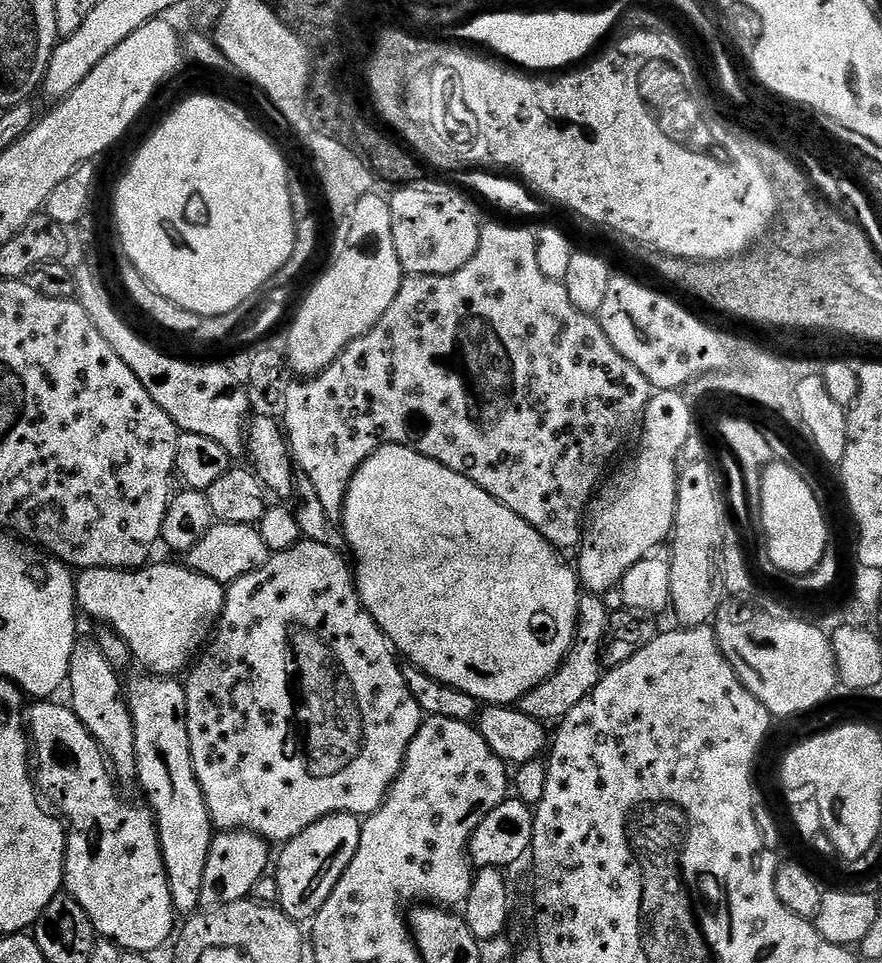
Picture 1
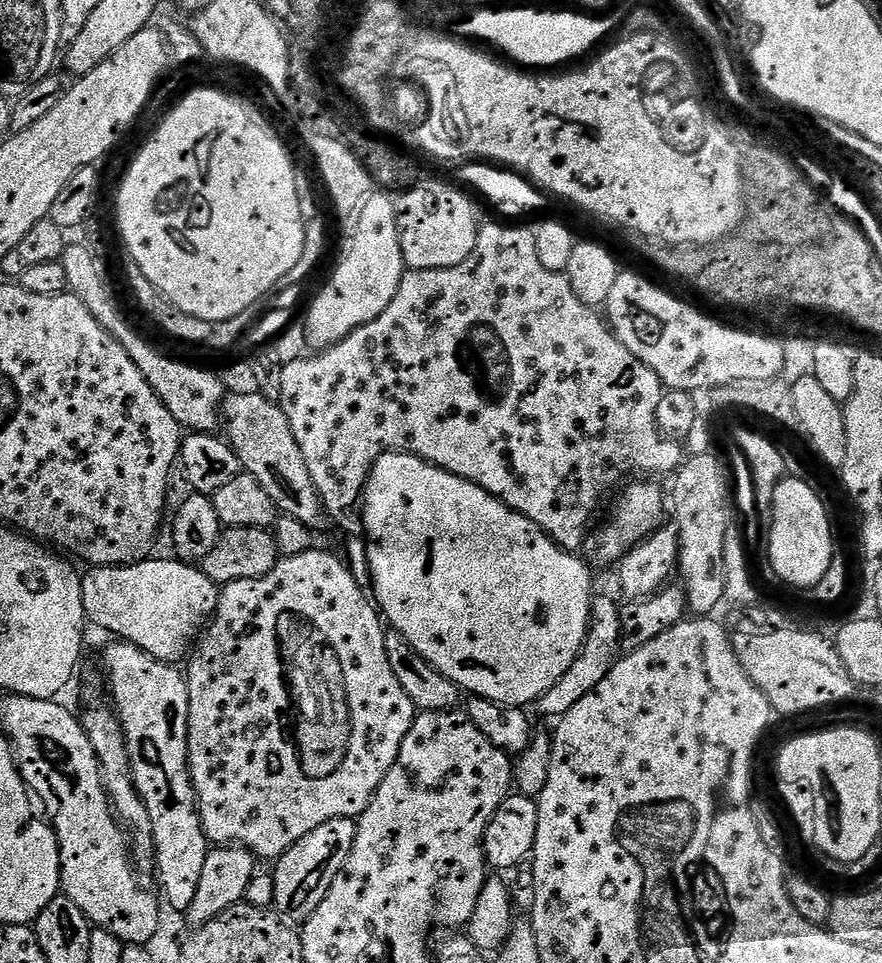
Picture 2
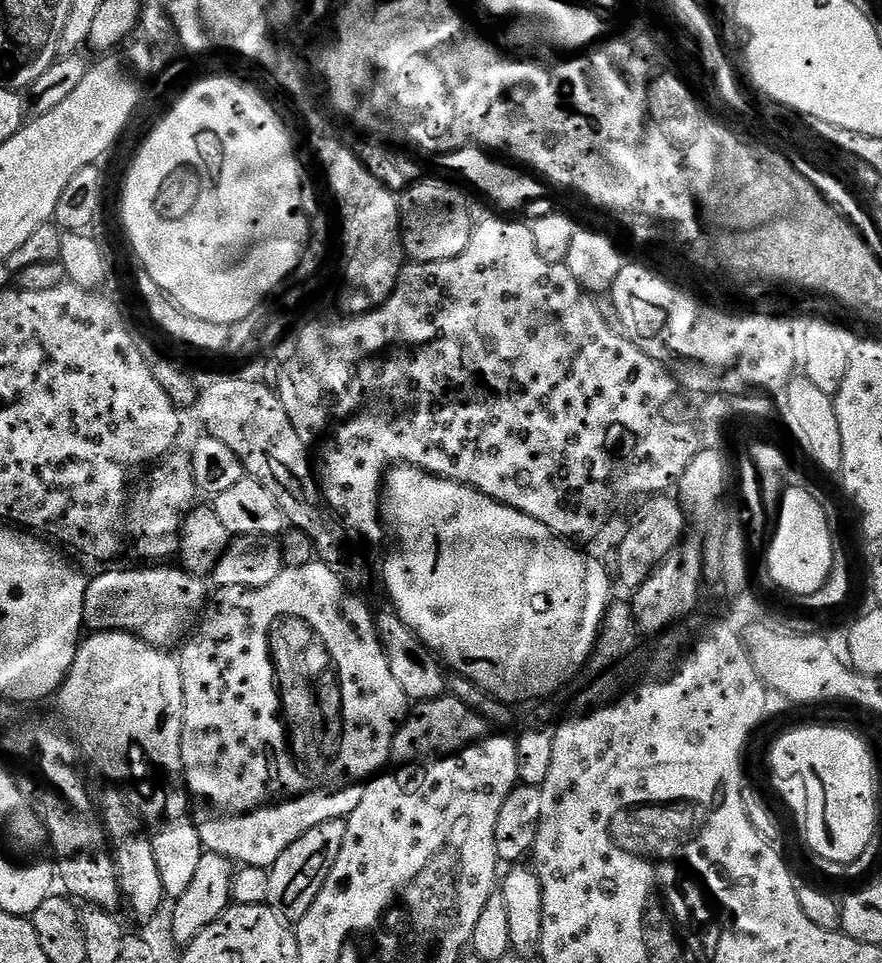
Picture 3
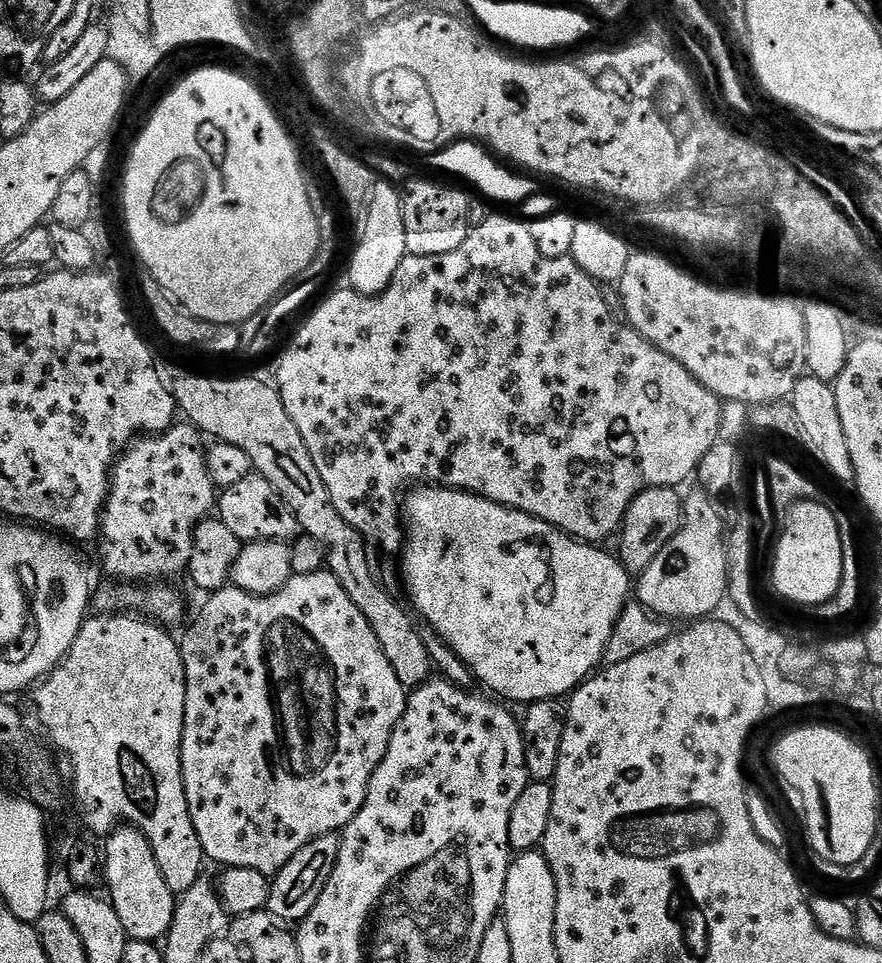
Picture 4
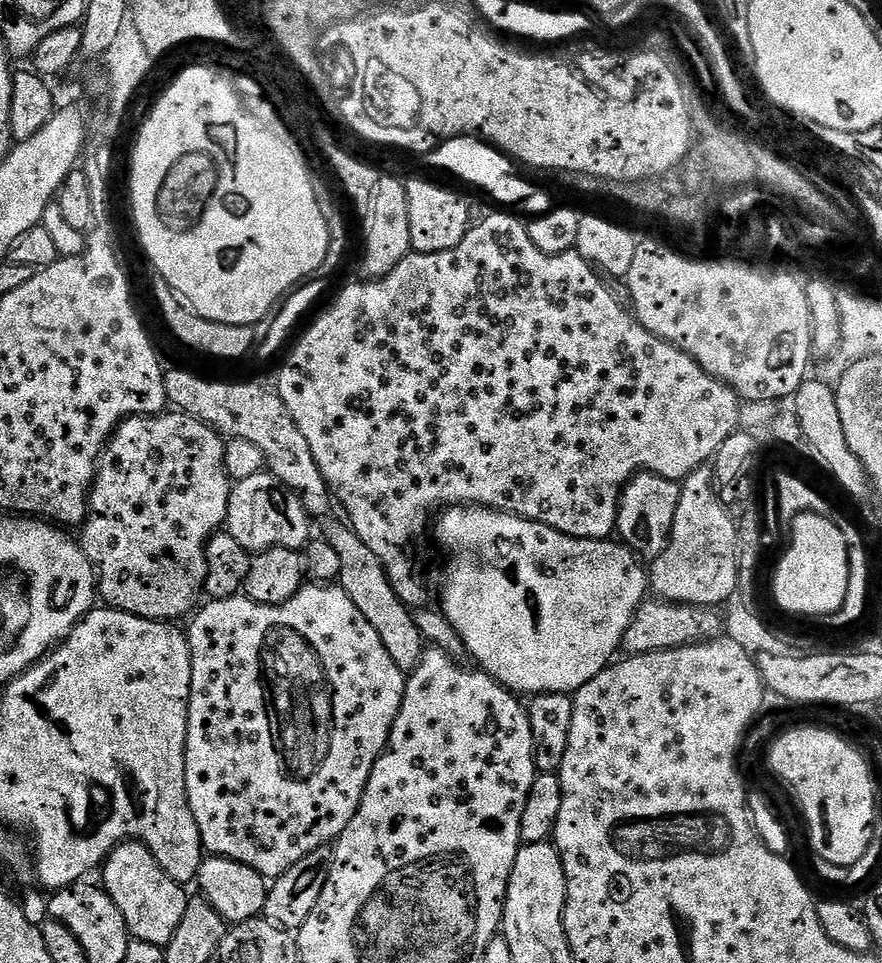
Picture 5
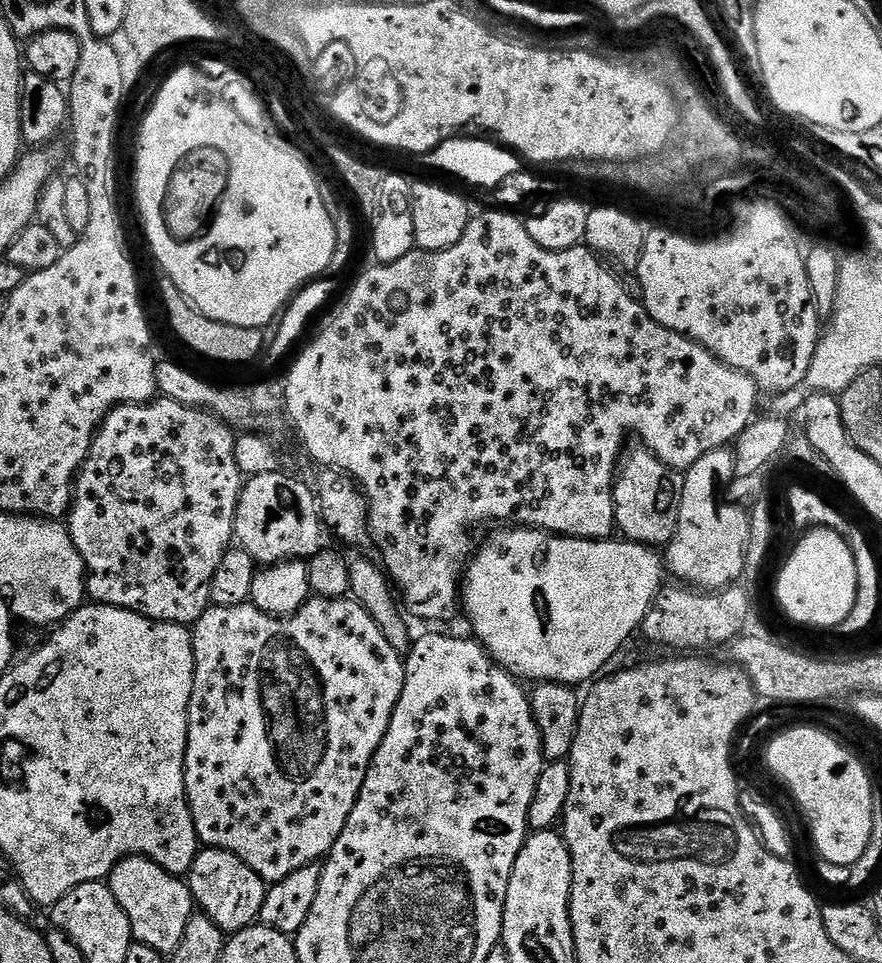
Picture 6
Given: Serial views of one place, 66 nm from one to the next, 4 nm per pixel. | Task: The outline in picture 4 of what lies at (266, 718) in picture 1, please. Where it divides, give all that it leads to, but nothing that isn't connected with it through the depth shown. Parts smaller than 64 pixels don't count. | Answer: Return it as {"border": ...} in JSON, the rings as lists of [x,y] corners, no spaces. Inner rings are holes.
{"border":[[[321,570],[301,576],[293,574],[282,590],[269,596],[251,596],[241,588],[225,586],[205,600],[208,601],[204,609],[189,626],[184,640],[182,636],[179,641],[186,670],[184,741],[180,747],[186,802],[198,842],[202,842],[204,855],[211,863],[213,860],[224,868],[258,870],[262,875],[272,878],[282,870],[282,866],[286,866],[286,862],[290,862],[290,858],[294,858],[294,854],[298,854],[298,850],[302,850],[302,846],[314,842],[320,836],[339,833],[354,819],[358,810],[362,810],[370,778],[374,770],[378,770],[382,758],[386,758],[394,726],[398,726],[408,705],[408,692],[402,682],[398,682],[398,674],[394,674],[394,666],[390,666],[386,654],[382,654],[382,646],[378,646],[378,638],[366,614],[362,614],[362,610],[350,602],[350,594],[346,594],[342,582],[338,582],[332,572]]]}

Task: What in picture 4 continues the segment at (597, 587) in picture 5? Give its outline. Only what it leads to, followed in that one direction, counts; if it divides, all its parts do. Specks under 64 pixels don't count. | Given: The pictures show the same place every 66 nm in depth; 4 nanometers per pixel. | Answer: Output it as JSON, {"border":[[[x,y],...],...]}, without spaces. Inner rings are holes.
{"border":[[[416,486],[407,493],[406,499],[402,504],[402,520],[406,525],[406,543],[402,549],[402,557],[404,556],[404,584],[408,587],[408,596],[412,599],[411,607],[415,609],[418,613],[420,611],[419,619],[423,621],[425,625],[429,628],[433,628],[434,631],[438,633],[454,650],[454,654],[461,659],[462,662],[469,668],[475,679],[481,684],[484,683],[486,687],[489,688],[487,691],[489,693],[495,694],[501,701],[509,702],[508,700],[513,700],[516,704],[521,704],[521,706],[527,706],[534,703],[535,700],[555,700],[557,698],[567,697],[569,694],[576,691],[585,680],[589,679],[601,667],[602,661],[604,659],[604,651],[606,646],[610,642],[610,634],[614,630],[614,626],[618,622],[618,618],[622,614],[622,610],[630,602],[630,597],[634,592],[634,580],[630,575],[627,568],[624,567],[624,563],[621,562],[619,555],[613,554],[612,556],[608,552],[603,552],[603,547],[597,546],[592,542],[585,542],[583,540],[576,540],[573,536],[568,536],[562,530],[558,530],[554,526],[550,526],[546,522],[542,522],[538,518],[534,518],[530,514],[525,512],[519,512],[513,508],[507,508],[501,504],[495,504],[490,502],[486,498],[481,496],[476,496],[473,492],[461,492],[458,488],[442,488],[439,486]]]}

